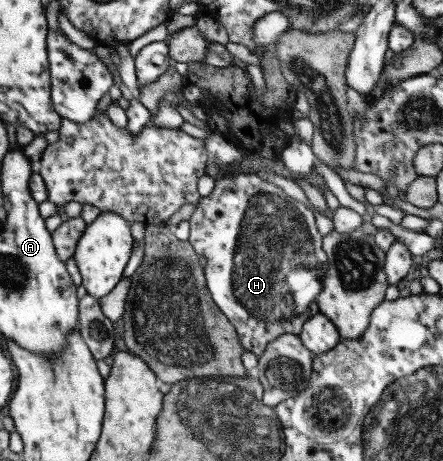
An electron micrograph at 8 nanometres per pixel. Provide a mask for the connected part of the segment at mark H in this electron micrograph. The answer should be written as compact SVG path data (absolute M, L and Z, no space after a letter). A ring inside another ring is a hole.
M238 173L231 176L224 176L214 182L212 192L205 197L200 197L196 203L195 210L188 219L189 221L189 236L187 242L192 246L192 250L200 259L204 259L203 274L205 277L206 290L210 300L217 305L219 311L227 318L227 321L235 330L236 336L239 337L239 342L244 350L254 353L258 358L261 356L263 349L278 336L283 334L291 334L299 336L302 325L314 315L319 313L316 303L316 295L320 295L320 273L326 271L326 255L321 249L321 236L314 225L314 218L312 212L293 198L286 197L281 189L274 186L271 182L260 179L256 174Z

